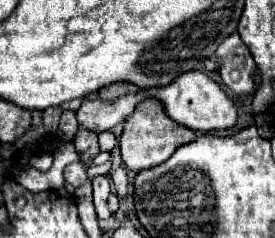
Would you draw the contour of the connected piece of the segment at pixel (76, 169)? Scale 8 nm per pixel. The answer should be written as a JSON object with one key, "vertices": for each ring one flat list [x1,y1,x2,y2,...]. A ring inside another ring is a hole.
{"vertices":[[78,161,78,163,70,163,70,165,64,169,64,179,66,179,66,183,74,185,76,189,78,189,80,185,84,185,86,179,88,179,84,163,80,163,80,161]]}

